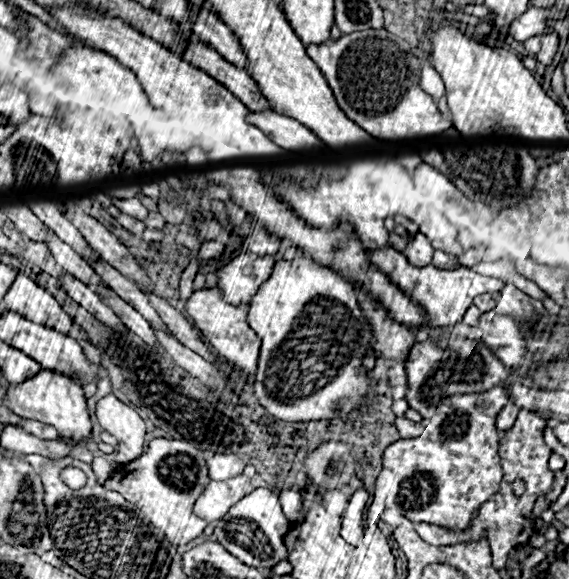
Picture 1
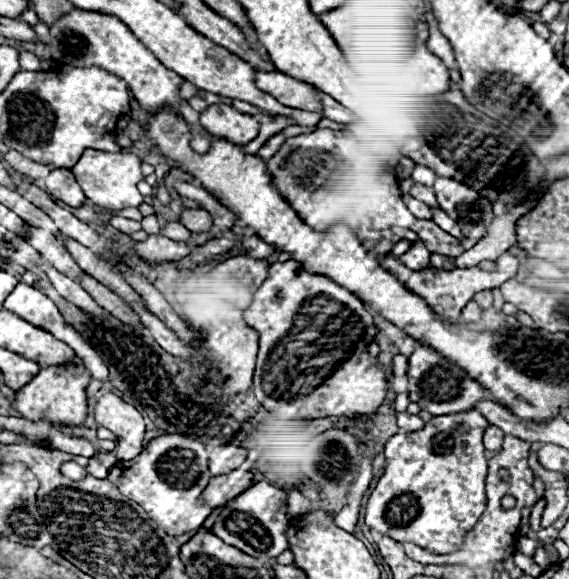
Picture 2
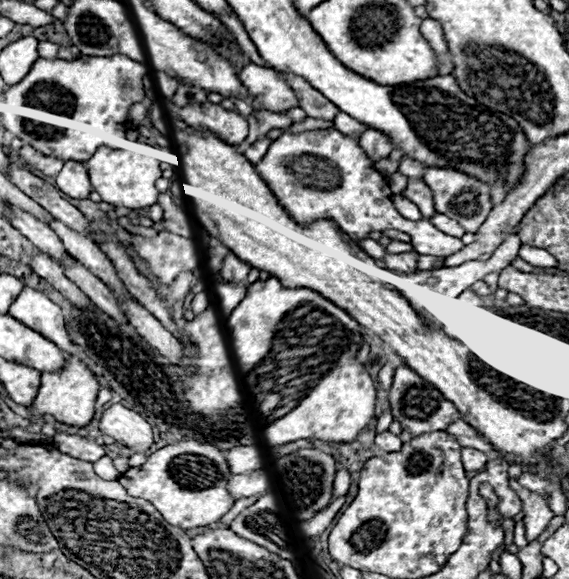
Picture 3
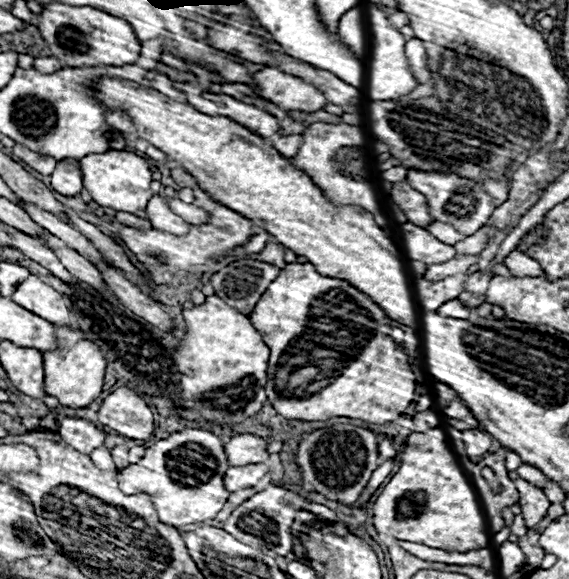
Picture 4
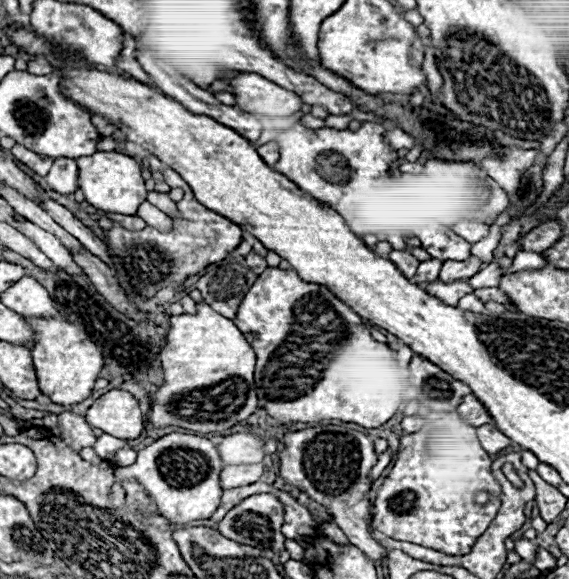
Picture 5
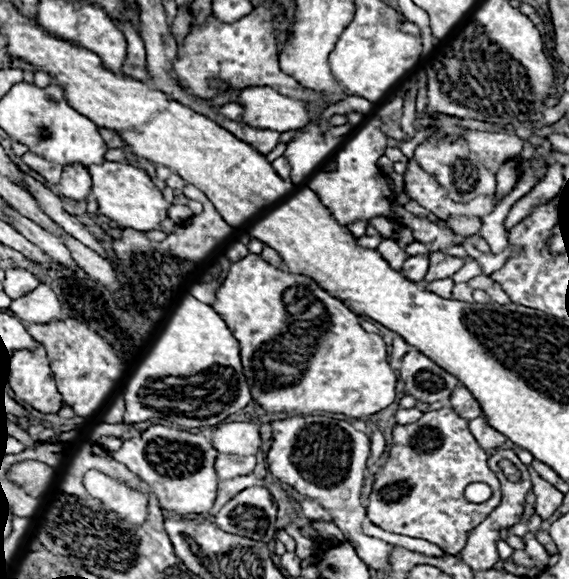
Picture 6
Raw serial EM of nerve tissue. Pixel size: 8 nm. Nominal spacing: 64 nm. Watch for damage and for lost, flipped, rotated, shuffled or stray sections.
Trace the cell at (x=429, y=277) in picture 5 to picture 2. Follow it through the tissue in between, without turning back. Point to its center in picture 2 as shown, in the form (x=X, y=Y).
(x=441, y=263)

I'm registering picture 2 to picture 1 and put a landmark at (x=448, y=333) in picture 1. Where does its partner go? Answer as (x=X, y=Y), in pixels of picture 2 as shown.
(x=447, y=329)

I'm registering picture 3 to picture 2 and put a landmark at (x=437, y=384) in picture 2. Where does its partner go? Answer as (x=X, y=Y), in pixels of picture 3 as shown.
(x=418, y=402)

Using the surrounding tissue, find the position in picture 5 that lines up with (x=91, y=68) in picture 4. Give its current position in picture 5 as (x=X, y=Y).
(x=85, y=69)

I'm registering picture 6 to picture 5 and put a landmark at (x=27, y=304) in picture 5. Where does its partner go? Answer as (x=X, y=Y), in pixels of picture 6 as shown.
(x=43, y=317)

